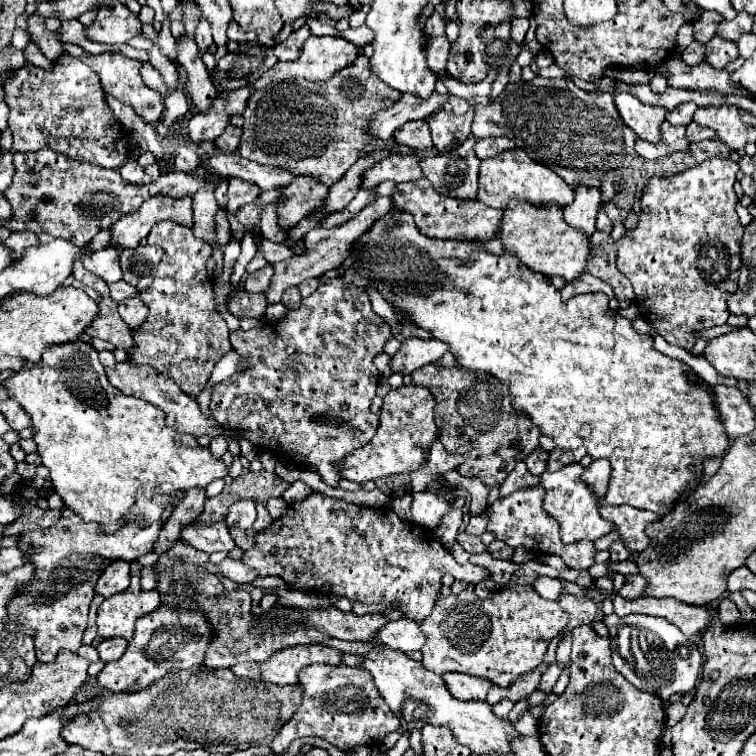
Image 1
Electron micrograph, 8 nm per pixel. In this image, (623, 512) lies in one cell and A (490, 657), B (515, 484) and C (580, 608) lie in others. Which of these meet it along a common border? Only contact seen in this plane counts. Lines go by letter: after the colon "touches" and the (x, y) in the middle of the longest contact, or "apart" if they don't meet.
A: apart
B: apart
C: apart

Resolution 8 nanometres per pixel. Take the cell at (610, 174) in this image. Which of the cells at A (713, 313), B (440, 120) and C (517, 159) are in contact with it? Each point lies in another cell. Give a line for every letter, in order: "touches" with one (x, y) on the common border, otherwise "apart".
A: touches (681, 171)
B: touches (472, 121)
C: touches (544, 165)

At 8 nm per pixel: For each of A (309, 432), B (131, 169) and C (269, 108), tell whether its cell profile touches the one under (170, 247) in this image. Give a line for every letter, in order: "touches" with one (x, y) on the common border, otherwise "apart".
A: touches (229, 339)
B: apart
C: apart

